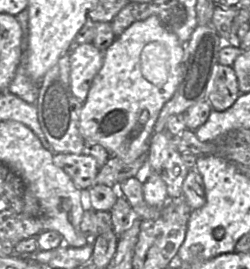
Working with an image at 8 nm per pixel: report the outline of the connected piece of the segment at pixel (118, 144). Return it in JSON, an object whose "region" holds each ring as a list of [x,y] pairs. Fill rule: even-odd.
{"region":[[[157,16],[131,24],[103,52],[103,62],[89,89],[80,111],[80,133],[84,141],[100,144],[111,157],[131,163],[149,152],[154,125],[162,107],[178,88],[182,75],[185,44],[167,30]]]}

